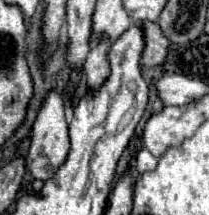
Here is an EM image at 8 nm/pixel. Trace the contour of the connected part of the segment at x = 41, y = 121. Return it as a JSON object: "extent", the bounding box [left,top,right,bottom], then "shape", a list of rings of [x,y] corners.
{"extent":[27,92,71,182],"shape":[[[49,92],[31,130],[31,148],[27,154],[27,168],[33,174],[33,178],[41,182],[49,180],[63,166],[69,154],[69,148],[71,144],[69,144],[69,130],[65,120],[65,100],[57,92]]]}

